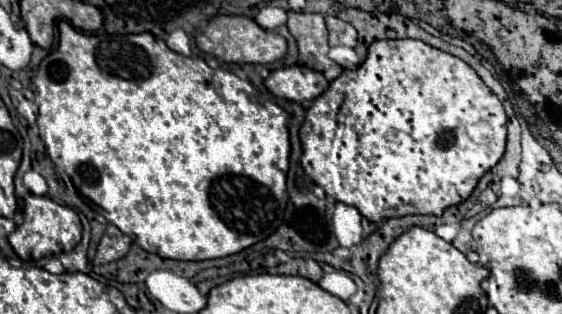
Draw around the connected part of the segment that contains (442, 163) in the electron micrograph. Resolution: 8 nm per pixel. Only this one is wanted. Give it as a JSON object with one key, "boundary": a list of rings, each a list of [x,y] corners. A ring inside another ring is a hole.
{"boundary":[[[396,38],[396,40],[374,40],[368,46],[368,56],[366,60],[356,68],[356,70],[344,70],[332,84],[330,88],[318,96],[312,106],[306,112],[306,120],[300,128],[300,140],[302,140],[302,168],[304,172],[324,188],[326,196],[350,204],[360,210],[364,218],[370,222],[380,222],[382,218],[396,218],[396,216],[408,216],[408,214],[432,214],[440,216],[446,208],[456,206],[464,202],[472,190],[476,188],[478,180],[500,162],[500,158],[506,152],[506,112],[504,104],[500,98],[482,82],[482,78],[476,74],[476,70],[462,62],[460,58],[442,52],[438,48],[432,48],[424,44],[422,40],[412,40],[412,38]]]}

